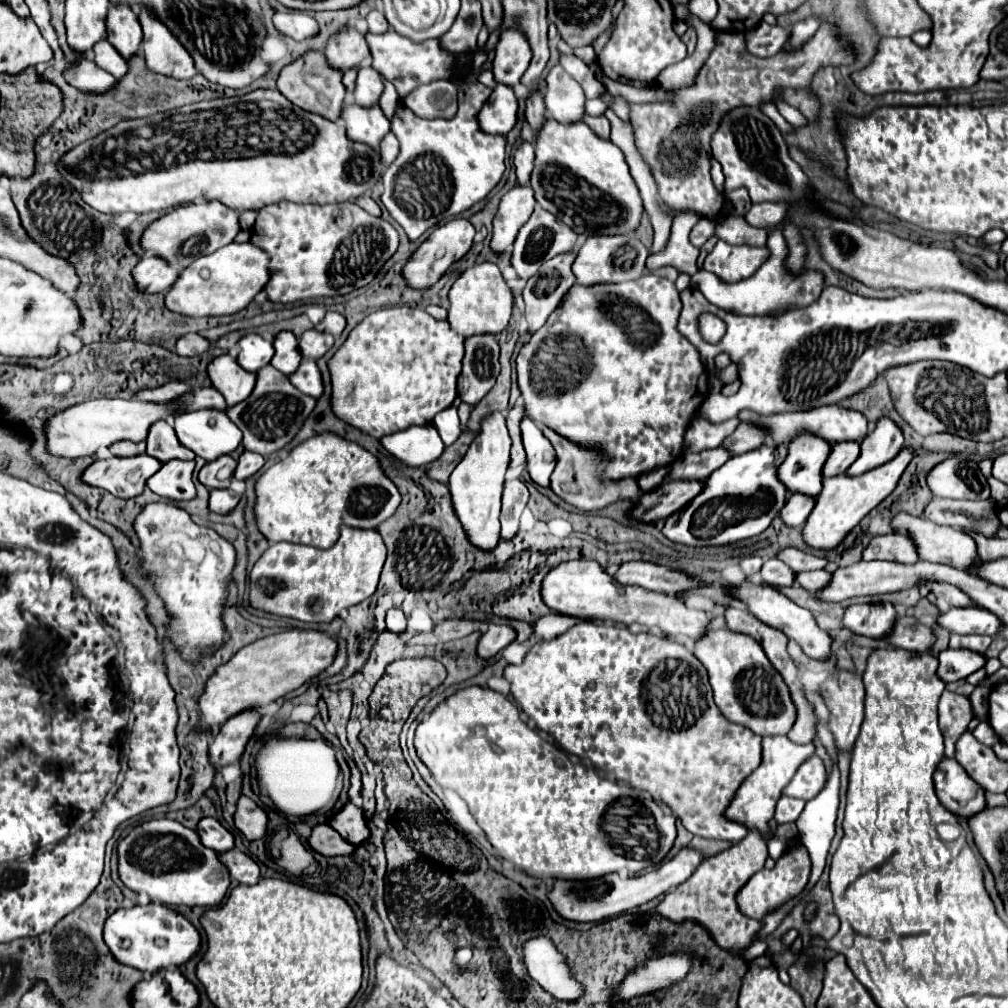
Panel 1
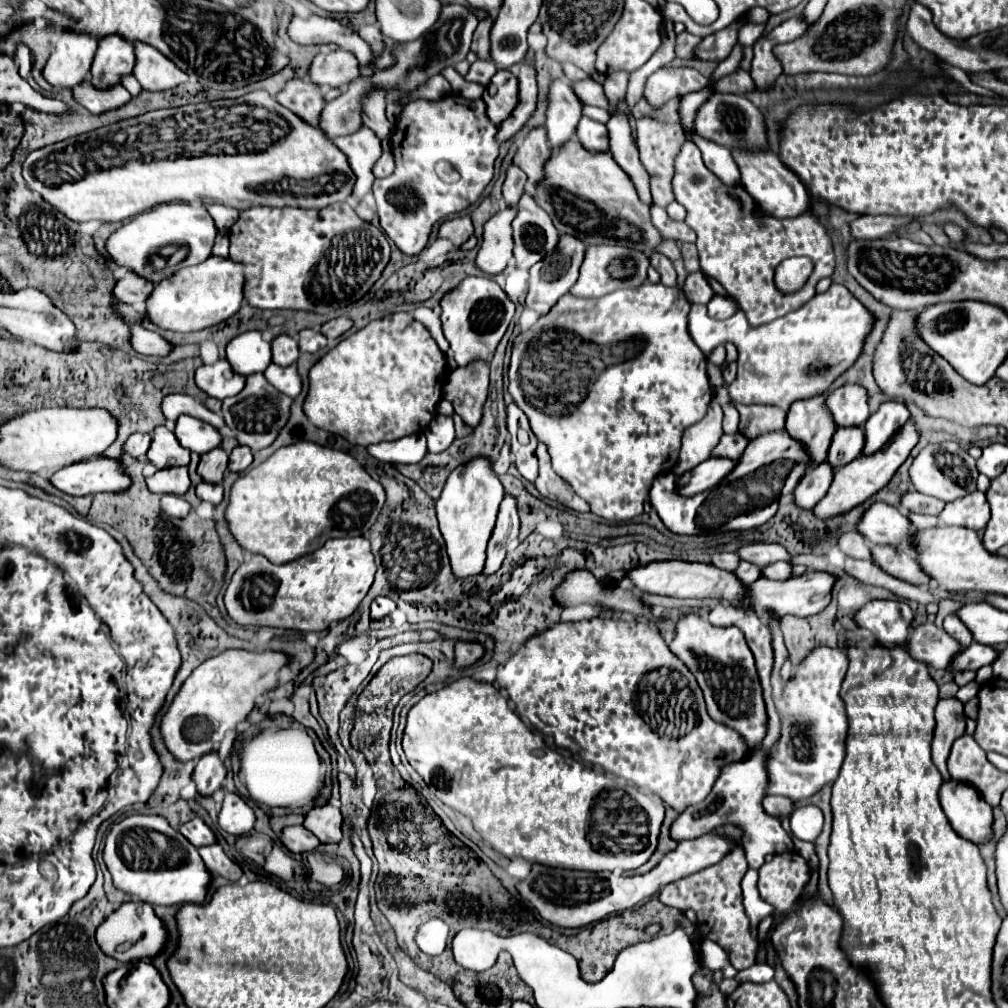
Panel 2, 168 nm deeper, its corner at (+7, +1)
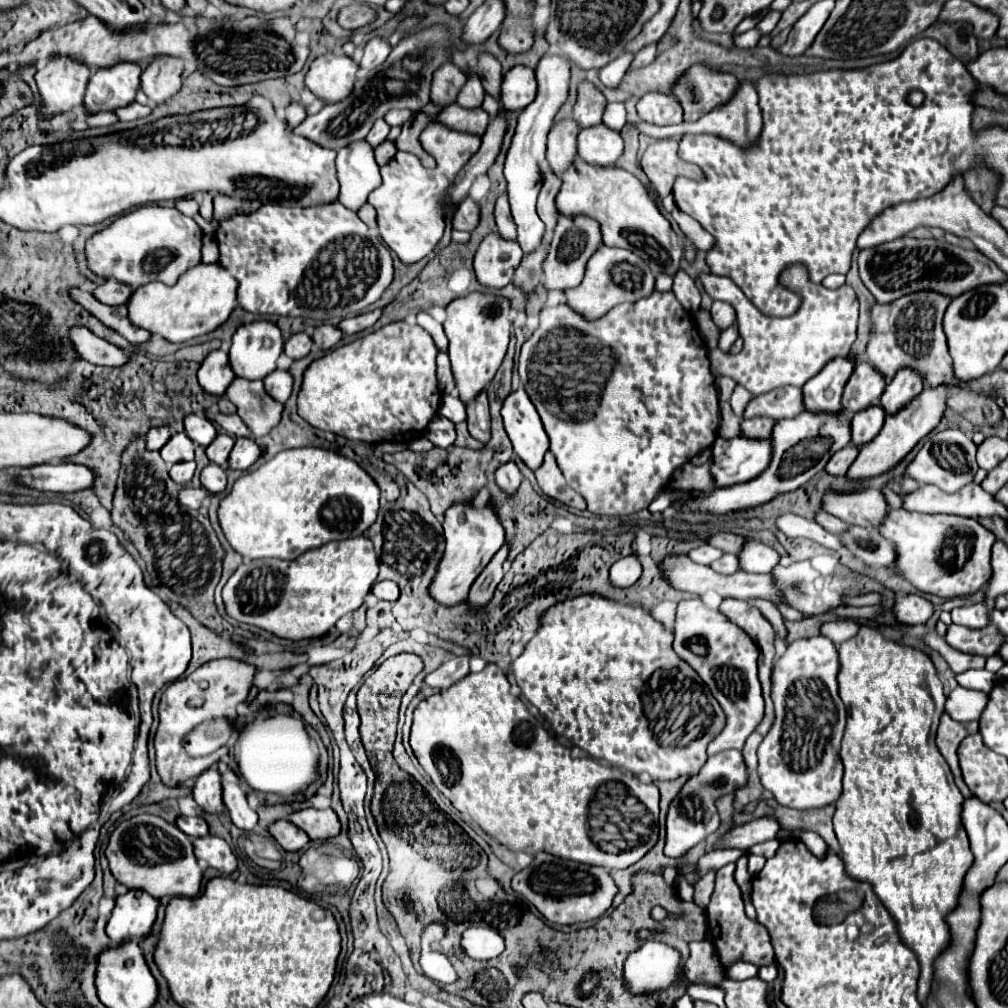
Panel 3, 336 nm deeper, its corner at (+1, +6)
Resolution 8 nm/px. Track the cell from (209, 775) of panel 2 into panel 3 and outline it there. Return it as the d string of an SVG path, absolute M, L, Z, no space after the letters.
M206 770L200 774L200 778L194 784L194 800L198 806L208 812L208 814L222 814L224 812L224 802L222 802L222 784L220 784L220 772L216 770Z

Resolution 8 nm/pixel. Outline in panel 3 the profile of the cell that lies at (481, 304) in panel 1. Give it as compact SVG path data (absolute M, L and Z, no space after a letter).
M472 292L468 296L456 298L446 308L448 320L444 322L444 332L450 340L448 356L458 390L458 398L468 404L474 400L496 376L502 358L508 348L510 338L510 302L504 296L494 296L490 292Z

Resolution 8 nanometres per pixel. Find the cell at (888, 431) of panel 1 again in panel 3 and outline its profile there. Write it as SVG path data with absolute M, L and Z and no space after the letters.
M904 366L896 372L892 382L886 386L880 404L886 410L886 414L894 414L904 404L908 404L910 398L918 396L922 392L922 388L924 388L924 378L918 374L918 370Z

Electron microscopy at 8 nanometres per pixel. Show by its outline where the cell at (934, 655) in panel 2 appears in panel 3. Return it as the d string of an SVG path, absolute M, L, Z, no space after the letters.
M952 624L948 628L946 640L950 646L954 646L960 652L980 654L986 658L998 654L998 648L1006 642L1006 638L998 634L998 628L994 628L994 624L988 624L986 628L980 628L980 630L962 628L958 624Z

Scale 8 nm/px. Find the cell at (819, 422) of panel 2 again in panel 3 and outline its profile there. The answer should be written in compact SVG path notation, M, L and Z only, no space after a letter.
M852 356L830 360L814 378L810 378L802 392L804 392L804 406L810 412L840 412L840 396L842 390L854 370L856 362Z

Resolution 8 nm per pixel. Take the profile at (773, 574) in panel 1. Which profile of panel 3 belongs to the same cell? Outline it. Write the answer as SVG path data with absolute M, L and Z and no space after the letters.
M724 554L710 568L718 574L734 574L734 572L738 572L738 558L734 554Z

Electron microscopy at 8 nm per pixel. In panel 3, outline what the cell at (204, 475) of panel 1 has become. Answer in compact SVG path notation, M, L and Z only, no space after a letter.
M220 434L220 436L216 436L216 440L208 446L206 454L208 454L210 462L224 466L224 464L228 462L228 456L230 456L232 448L234 448L234 438L228 436L228 434Z

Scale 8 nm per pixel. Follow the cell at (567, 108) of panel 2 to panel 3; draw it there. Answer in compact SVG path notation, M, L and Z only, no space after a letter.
M572 118L562 120L560 124L556 124L550 130L546 162L556 176L566 172L566 168L570 168L570 164L574 164L574 160L578 160L578 154L576 154L578 132L580 132L580 128Z

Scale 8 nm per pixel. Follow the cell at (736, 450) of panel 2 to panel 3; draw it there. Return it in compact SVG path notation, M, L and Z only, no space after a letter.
M756 416L742 422L742 434L746 438L770 438L774 424L776 420L770 420L768 416Z

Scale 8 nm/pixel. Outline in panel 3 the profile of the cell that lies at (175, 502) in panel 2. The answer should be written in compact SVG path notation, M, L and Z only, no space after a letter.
M190 486L182 488L180 494L178 494L178 498L180 498L182 504L202 504L202 500L206 496L208 496L208 492L204 488L190 488Z

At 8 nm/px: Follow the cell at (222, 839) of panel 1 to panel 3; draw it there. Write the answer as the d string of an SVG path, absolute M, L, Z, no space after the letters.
M178 816L176 818L176 826L192 836L192 838L198 838L198 836L206 836L208 834L208 824L200 818L200 816L194 816L194 818L186 818L186 816Z

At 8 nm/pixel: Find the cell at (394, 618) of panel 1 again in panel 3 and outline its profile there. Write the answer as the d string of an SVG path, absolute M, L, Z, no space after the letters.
M384 580L384 582L376 582L372 586L372 594L380 600L388 600L388 602L394 602L398 600L398 584L390 582L390 580Z

